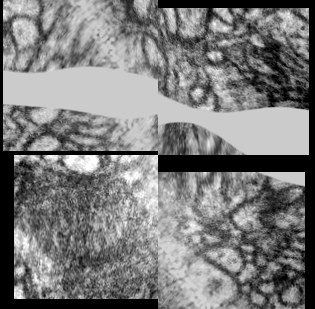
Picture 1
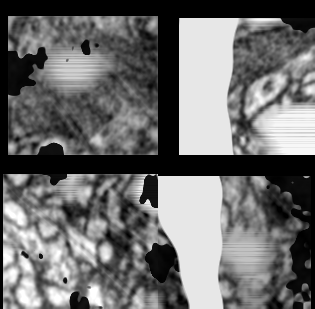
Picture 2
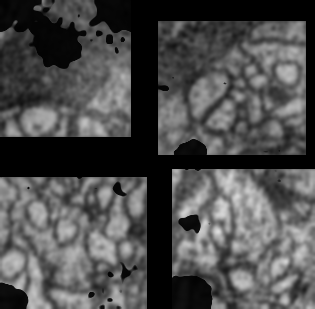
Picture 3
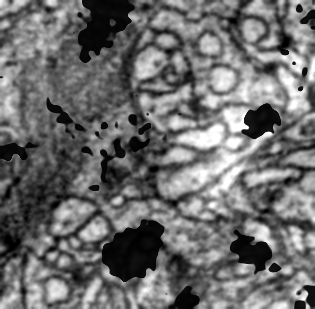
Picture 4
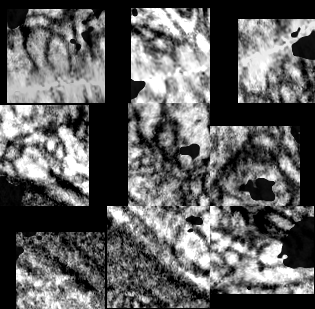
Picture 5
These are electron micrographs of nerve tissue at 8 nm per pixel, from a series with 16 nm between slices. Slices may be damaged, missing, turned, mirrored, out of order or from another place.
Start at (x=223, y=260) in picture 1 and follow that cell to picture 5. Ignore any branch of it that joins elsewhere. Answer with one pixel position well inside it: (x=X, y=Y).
(x=209, y=224)

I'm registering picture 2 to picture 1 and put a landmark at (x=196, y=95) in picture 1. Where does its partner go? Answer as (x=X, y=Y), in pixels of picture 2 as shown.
(x=158, y=238)

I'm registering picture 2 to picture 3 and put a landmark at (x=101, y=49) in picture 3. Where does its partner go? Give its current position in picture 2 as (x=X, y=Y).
(x=115, y=85)

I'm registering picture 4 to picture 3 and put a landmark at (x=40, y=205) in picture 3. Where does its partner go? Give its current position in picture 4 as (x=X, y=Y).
(x=202, y=45)

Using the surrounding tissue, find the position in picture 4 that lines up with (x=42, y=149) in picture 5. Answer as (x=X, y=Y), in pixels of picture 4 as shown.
(x=166, y=69)

